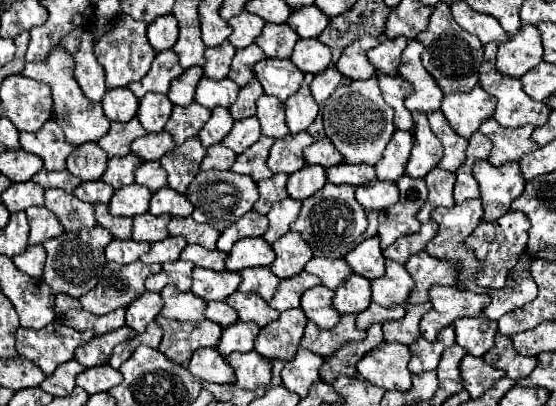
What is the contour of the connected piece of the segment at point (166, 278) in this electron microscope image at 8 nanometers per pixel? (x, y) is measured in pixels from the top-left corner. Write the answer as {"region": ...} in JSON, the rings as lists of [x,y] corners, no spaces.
{"region":[[[167,262],[163,264],[163,270],[159,274],[153,274],[147,278],[145,288],[151,292],[161,292],[163,286],[173,284],[177,286],[177,290],[187,292],[191,288],[191,270],[193,270],[193,262]]]}

